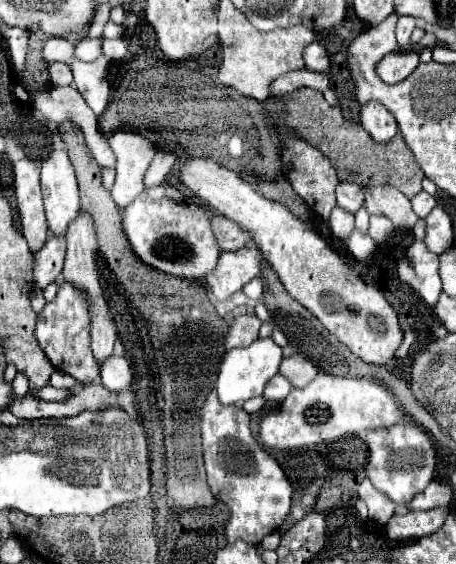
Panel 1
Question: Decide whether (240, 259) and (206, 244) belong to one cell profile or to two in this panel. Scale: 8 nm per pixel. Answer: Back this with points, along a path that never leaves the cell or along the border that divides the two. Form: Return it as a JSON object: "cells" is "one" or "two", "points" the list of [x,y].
{"cells":"two","points":[[195,282],[196,279],[208,276],[208,273],[211,273],[214,270],[214,265],[216,265],[219,254],[222,251]]}

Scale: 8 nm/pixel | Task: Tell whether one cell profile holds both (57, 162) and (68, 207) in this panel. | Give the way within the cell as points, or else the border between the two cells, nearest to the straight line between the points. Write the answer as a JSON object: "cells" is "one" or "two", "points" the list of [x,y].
{"cells":"one","points":[[68,185]]}

